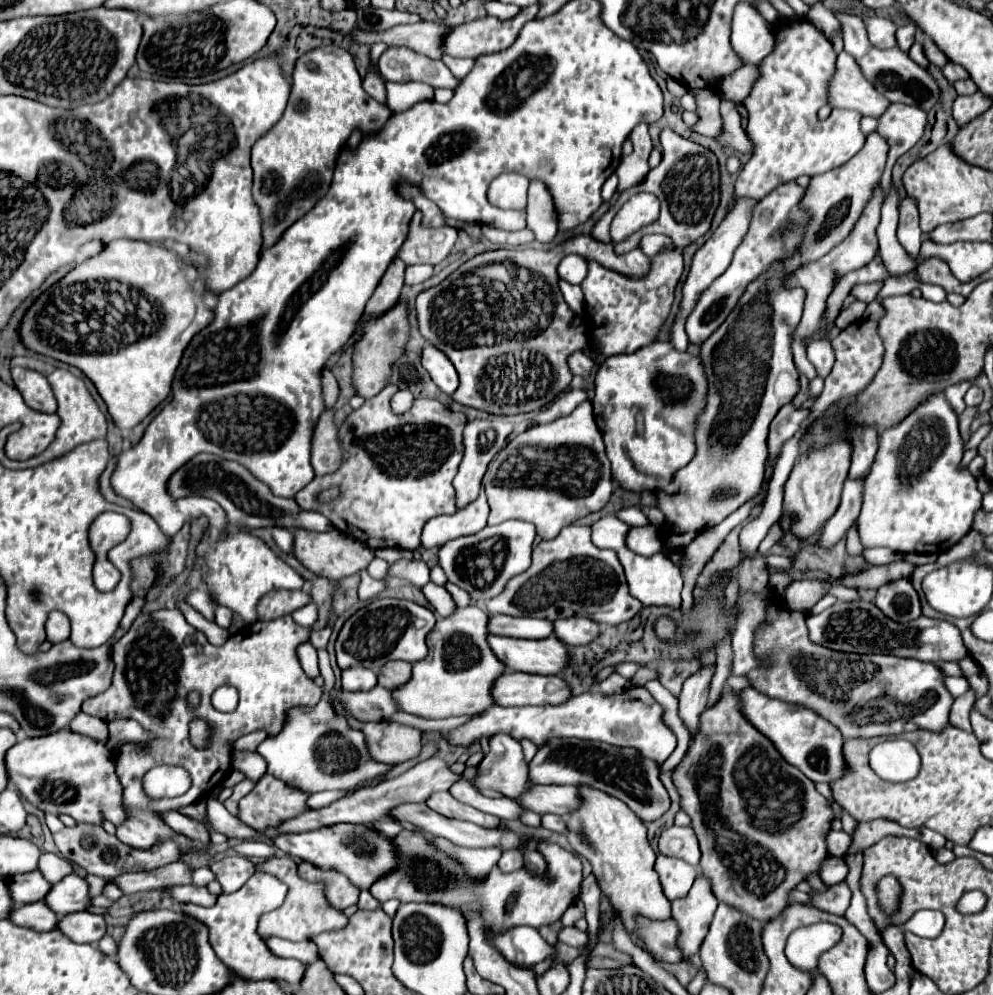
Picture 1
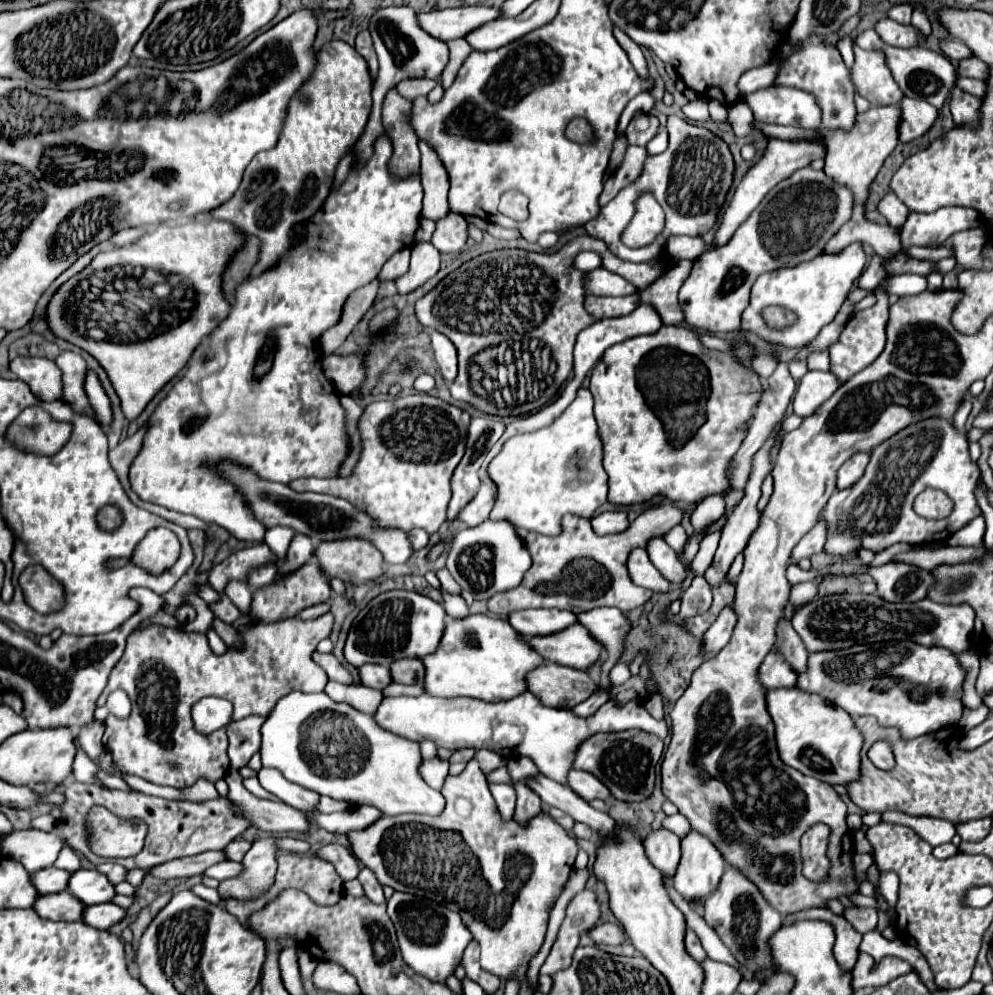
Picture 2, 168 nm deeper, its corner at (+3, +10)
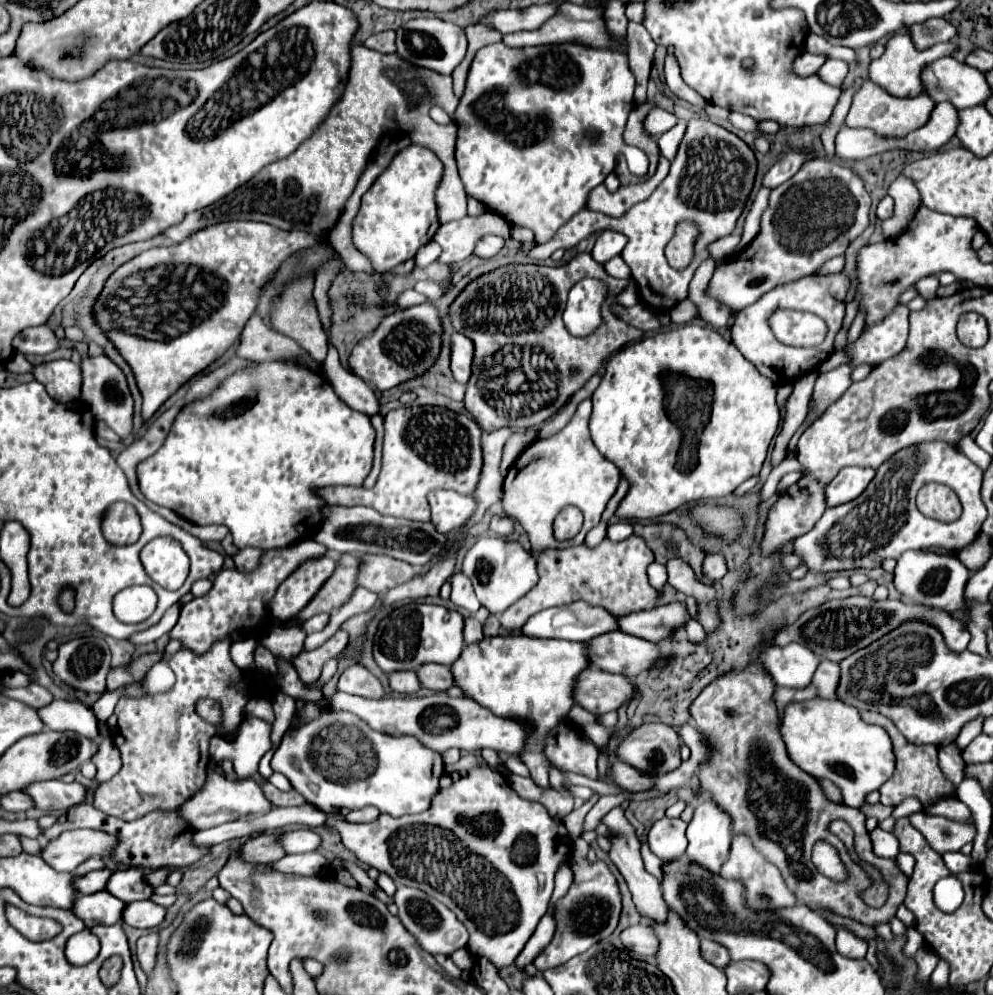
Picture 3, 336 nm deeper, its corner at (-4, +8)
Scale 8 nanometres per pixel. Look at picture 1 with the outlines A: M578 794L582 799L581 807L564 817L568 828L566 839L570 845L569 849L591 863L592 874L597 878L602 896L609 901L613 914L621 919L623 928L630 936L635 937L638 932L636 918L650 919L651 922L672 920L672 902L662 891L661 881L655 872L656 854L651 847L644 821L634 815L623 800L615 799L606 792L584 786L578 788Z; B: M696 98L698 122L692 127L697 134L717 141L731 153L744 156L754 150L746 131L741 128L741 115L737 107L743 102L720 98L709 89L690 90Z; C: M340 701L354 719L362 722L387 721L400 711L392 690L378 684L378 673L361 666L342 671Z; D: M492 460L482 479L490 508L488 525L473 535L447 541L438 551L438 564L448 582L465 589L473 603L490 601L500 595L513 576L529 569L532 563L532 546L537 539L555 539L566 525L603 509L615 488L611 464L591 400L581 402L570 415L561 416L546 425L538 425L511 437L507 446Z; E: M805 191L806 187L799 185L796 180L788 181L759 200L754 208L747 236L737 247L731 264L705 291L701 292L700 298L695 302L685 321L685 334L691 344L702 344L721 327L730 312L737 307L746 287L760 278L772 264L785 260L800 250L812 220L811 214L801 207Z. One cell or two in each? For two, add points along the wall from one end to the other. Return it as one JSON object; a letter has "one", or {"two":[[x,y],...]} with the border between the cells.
{"A":"one","B":{"two":[[720,98],[719,114],[722,119],[723,128],[718,138]]},"C":{"two":[[378,684],[365,691],[342,691]]},"D":{"two":[[488,525],[497,524],[511,518],[526,520],[534,527],[537,538]]},"E":"one"}

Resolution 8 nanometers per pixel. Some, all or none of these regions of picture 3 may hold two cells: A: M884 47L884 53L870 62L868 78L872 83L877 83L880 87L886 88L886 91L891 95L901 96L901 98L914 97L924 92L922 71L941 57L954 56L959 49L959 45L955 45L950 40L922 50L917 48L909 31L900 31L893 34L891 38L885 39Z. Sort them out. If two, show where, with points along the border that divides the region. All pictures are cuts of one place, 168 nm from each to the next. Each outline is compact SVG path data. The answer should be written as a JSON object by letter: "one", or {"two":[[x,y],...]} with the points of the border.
{"A":"one"}

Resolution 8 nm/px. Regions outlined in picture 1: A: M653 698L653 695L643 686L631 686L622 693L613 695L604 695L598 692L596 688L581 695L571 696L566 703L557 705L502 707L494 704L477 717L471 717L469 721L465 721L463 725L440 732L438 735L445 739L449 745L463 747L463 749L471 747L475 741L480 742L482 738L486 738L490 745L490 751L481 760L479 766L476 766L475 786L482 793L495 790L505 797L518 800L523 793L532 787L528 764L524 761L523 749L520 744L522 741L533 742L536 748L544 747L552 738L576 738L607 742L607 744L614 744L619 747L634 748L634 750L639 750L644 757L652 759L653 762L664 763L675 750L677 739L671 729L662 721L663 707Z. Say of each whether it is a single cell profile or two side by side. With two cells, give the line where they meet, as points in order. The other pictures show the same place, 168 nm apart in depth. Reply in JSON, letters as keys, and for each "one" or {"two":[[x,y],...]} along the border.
{"A":{"two":[[487,739],[495,734],[504,733],[519,742]]}}

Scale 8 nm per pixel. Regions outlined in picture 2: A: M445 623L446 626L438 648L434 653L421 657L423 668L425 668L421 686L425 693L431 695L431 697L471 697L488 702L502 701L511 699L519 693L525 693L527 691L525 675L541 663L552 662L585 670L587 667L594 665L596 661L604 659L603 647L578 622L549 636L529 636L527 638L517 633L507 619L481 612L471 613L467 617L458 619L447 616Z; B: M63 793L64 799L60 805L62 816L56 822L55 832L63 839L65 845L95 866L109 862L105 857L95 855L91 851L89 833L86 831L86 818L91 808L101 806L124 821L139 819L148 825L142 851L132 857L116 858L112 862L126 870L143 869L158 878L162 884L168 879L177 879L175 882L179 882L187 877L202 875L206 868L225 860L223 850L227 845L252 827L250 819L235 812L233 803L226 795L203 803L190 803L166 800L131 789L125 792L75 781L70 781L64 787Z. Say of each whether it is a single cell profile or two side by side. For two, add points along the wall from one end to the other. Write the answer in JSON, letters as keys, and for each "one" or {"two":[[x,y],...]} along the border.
{"A":{"two":[[525,638],[524,640],[545,661]]},"B":{"two":[[222,850],[212,849],[187,856],[179,856],[153,866],[148,872]]}}

